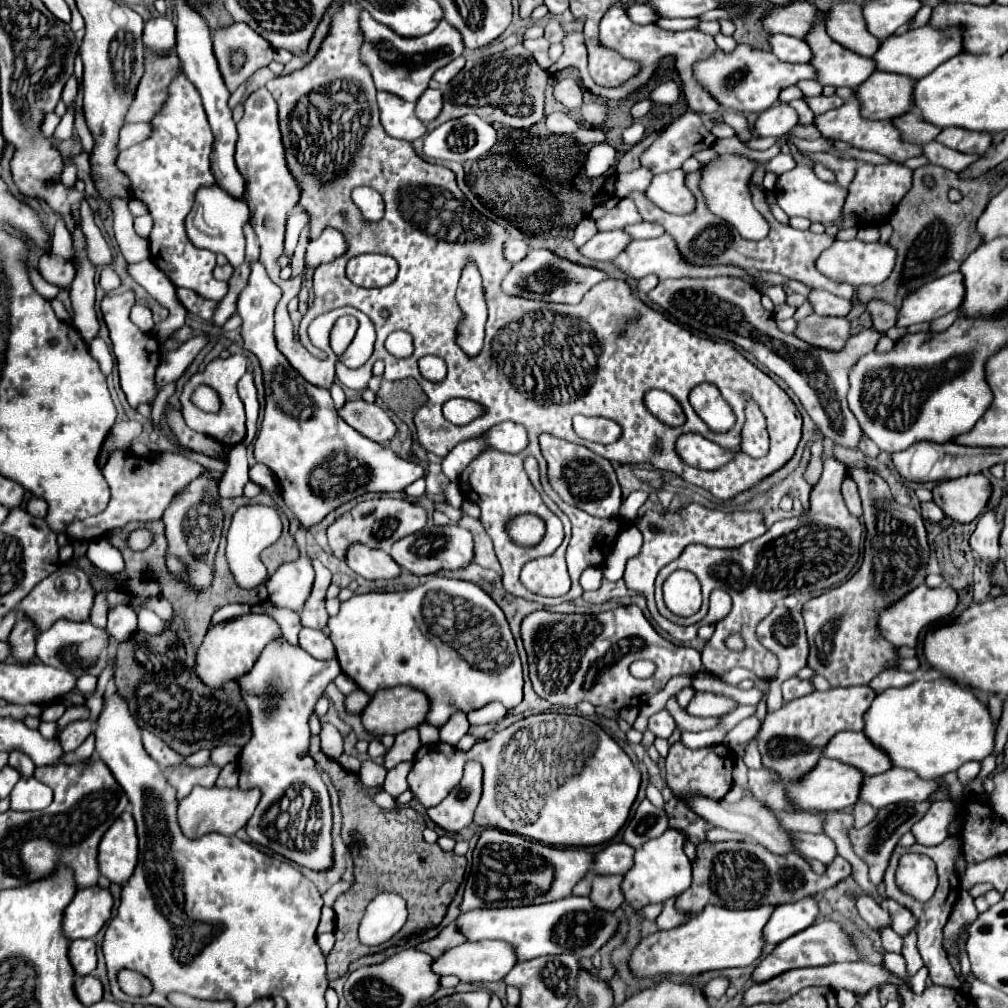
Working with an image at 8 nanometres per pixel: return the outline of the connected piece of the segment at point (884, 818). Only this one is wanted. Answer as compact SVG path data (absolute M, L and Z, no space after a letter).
M901 802L901 804L893 804L893 806L885 806L881 810L877 810L877 816L873 822L869 822L867 826L863 828L849 828L849 840L853 844L853 850L855 854L869 866L869 878L873 884L879 884L883 880L883 874L889 866L889 858L891 858L891 852L893 848L897 846L899 838L911 830L911 826L915 822L919 822L925 812L929 810L931 802L921 802L921 804L915 804L915 802Z

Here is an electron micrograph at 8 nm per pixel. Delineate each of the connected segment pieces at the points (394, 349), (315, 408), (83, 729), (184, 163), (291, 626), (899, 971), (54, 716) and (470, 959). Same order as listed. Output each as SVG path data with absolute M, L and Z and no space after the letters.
M395 331L387 337L385 347L393 356L397 358L407 358L414 351L413 338L406 331Z
M251 262L249 284L245 286L245 290L241 290L241 294L239 294L239 298L237 298L237 314L243 318L243 326L241 326L241 336L243 336L243 340L245 340L243 348L245 348L245 350L251 350L251 352L259 358L261 368L263 368L263 378L265 378L265 400L267 400L267 404L265 404L265 418L263 418L263 422L261 422L261 432L259 432L257 438L255 438L255 460L261 462L261 464L265 464L265 466L269 466L269 468L273 470L273 474L277 476L279 486L281 486L283 502L285 502L287 508L293 512L293 516L297 516L297 518L301 520L301 524L303 524L305 528L309 528L311 524L317 524L319 520L323 520L333 508L337 508L337 506L341 506L341 504L345 504L345 502L361 496L363 492L399 492L399 490L403 490L403 488L409 486L411 482L423 478L423 468L421 468L419 464L415 464L415 462L409 462L409 460L393 454L389 448L383 448L381 444L377 444L377 442L361 436L359 432L355 432L355 430L339 416L339 412L337 412L337 408L335 408L335 404L333 404L331 394L329 394L327 390L323 390L323 388L317 388L317 386L305 382L305 378L301 378L301 374L297 374L297 370L291 368L291 364L287 362L287 358L279 352L279 348L277 348L277 344L275 344L275 334L273 334L273 310L275 310L279 298L281 298L281 288L269 280L269 276L267 276L265 268L261 266L261 262Z
M89 720L69 724L69 726L61 732L61 738L59 738L61 748L63 748L65 752L71 752L71 750L79 748L91 732L93 732L93 726L91 726L91 722L89 722Z
M179 74L171 82L169 98L151 124L155 128L153 136L121 152L117 158L119 170L123 170L131 180L133 196L149 206L149 214L155 220L149 236L151 260L171 278L175 286L191 288L209 300L221 300L227 294L229 284L213 278L215 254L211 250L193 246L185 234L185 218L193 208L197 190L215 184L215 178L209 170L213 134L201 98L185 74Z
M271 602L253 606L251 612L255 612L255 614L263 614L263 612L265 612L267 616L275 616L275 618L279 620L279 628L281 628L283 636L285 636L291 644L297 644L297 634L299 634L299 630L303 628L297 612L293 612L293 610L289 610L289 608L273 606Z
M885 954L885 958L883 958L883 964L887 964L887 968L893 972L893 974L897 974L899 978L903 978L903 966L901 966L901 954Z
M62 703L51 704L41 714L41 721L49 722L58 720L65 712L66 707Z
M479 940L479 942L465 942L457 948L447 950L443 956L435 958L433 972L439 976L457 976L461 982L497 982L503 980L505 974L517 964L517 956L513 956L513 946L501 940Z

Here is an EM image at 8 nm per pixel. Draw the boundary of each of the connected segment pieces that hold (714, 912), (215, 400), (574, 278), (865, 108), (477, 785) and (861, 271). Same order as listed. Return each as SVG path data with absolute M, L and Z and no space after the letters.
M705 906L705 910L683 926L673 930L661 930L651 936L645 936L641 944L635 948L629 960L629 968L635 976L693 976L709 970L723 968L739 968L751 966L763 952L765 938L763 928L771 918L775 906L759 906L753 910L729 910L721 906Z
M201 384L197 386L197 392L193 394L193 404L197 404L203 412L215 413L219 411L221 402L218 393L209 386Z
M531 250L521 262L513 266L513 270L503 280L503 290L511 296L521 296L529 300L543 300L543 302L557 302L557 304L577 304L581 298L599 282L607 280L609 274L605 270L597 270L591 266L581 266L559 258L551 250Z
M873 72L859 88L861 114L871 120L897 118L913 108L915 80L893 72Z
M467 762L459 786L435 808L429 808L429 818L447 832L461 832L473 822L473 812L481 798L483 768L479 762Z
M857 238L841 242L835 240L831 248L827 248L819 260L817 260L817 268L819 272L823 272L827 278L835 280L835 282L849 282L853 286L861 286L861 284L881 284L893 270L895 266L895 256L897 252L883 242L861 242Z

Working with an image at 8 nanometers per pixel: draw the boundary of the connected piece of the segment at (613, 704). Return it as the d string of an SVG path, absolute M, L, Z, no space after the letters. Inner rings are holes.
M617 608L601 614L557 614L549 610L537 610L533 614L527 614L525 622L521 622L521 638L527 652L529 678L531 678L533 690L543 700L551 704L561 704L567 708L575 708L575 704L581 700L587 700L595 706L607 706L613 710L643 706L645 704L643 700L663 690L669 678L679 674L693 678L693 674L699 674L705 670L701 662L701 654L697 650L677 646L665 640L663 636L659 636L639 608ZM635 660L655 662L657 668L653 676L645 680L633 678L629 672L629 664Z

